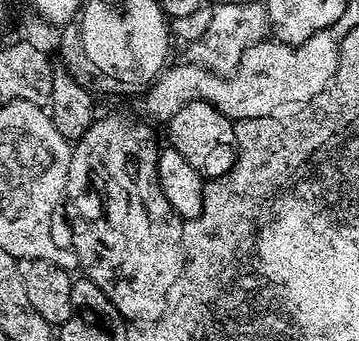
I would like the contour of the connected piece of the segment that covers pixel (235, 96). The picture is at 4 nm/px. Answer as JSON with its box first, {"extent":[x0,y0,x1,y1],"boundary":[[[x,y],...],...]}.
{"extent":[144,29,340,123],"boundary":[[[324,29],[315,35],[311,35],[311,39],[307,39],[298,45],[288,45],[276,39],[266,39],[255,43],[245,52],[236,71],[228,75],[213,73],[210,69],[203,68],[202,65],[192,63],[184,63],[185,65],[170,64],[161,76],[148,89],[144,90],[145,113],[150,117],[150,119],[148,118],[150,122],[168,123],[175,115],[175,111],[179,111],[179,107],[183,107],[187,103],[206,101],[214,105],[219,111],[223,111],[223,115],[227,115],[234,122],[243,119],[272,117],[280,114],[282,112],[280,109],[285,109],[288,105],[297,105],[293,107],[308,105],[323,90],[327,89],[337,73],[340,54],[338,38],[330,30]]]}

